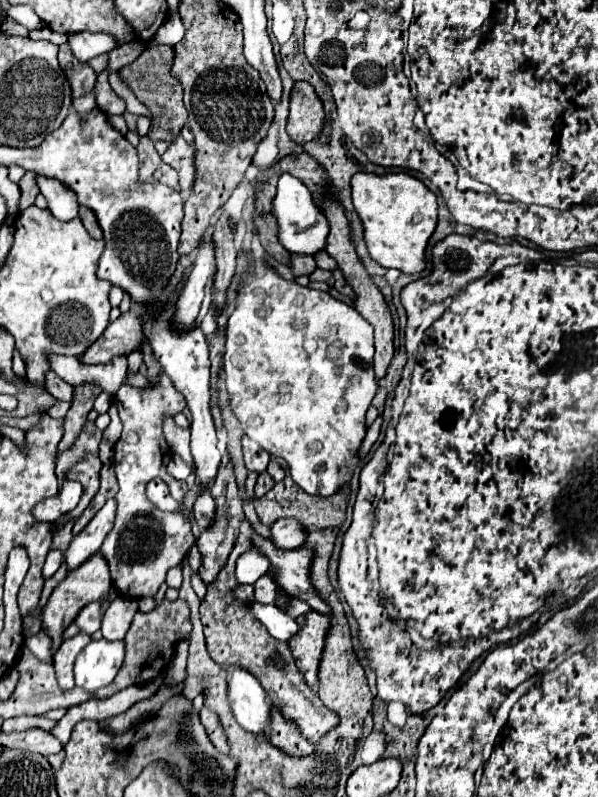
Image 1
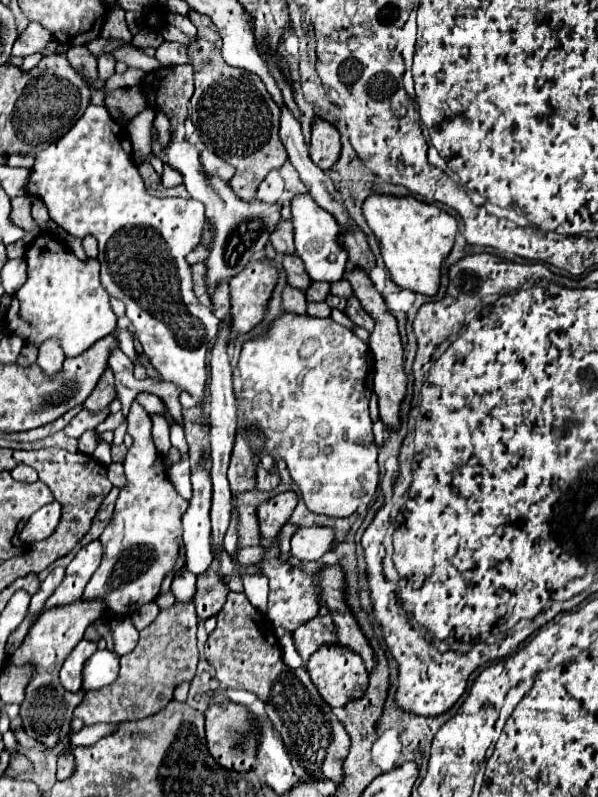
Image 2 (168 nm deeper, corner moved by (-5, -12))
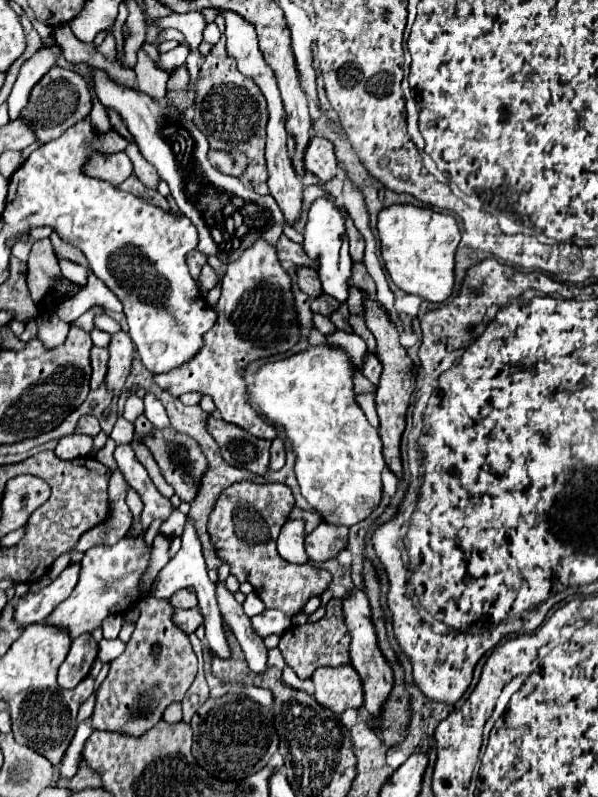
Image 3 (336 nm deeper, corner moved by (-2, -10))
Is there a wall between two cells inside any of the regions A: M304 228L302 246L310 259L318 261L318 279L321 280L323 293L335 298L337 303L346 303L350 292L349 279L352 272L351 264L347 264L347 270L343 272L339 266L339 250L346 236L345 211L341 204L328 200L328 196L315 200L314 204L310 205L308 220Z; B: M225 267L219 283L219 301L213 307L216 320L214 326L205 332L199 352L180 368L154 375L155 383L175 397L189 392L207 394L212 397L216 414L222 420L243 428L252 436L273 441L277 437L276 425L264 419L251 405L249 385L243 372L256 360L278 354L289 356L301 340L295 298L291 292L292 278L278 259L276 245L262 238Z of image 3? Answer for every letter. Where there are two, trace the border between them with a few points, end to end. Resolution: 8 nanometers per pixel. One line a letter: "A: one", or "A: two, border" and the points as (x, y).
A: one
B: one

